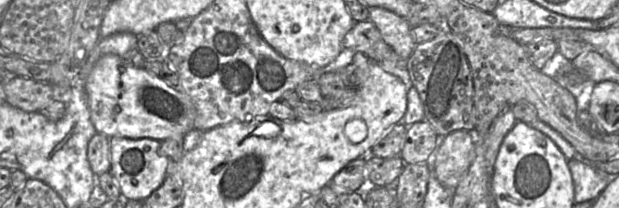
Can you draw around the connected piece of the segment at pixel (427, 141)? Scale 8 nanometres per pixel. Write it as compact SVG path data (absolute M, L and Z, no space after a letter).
M426 120L407 126L399 156L405 164L425 163L433 157L438 134Z

